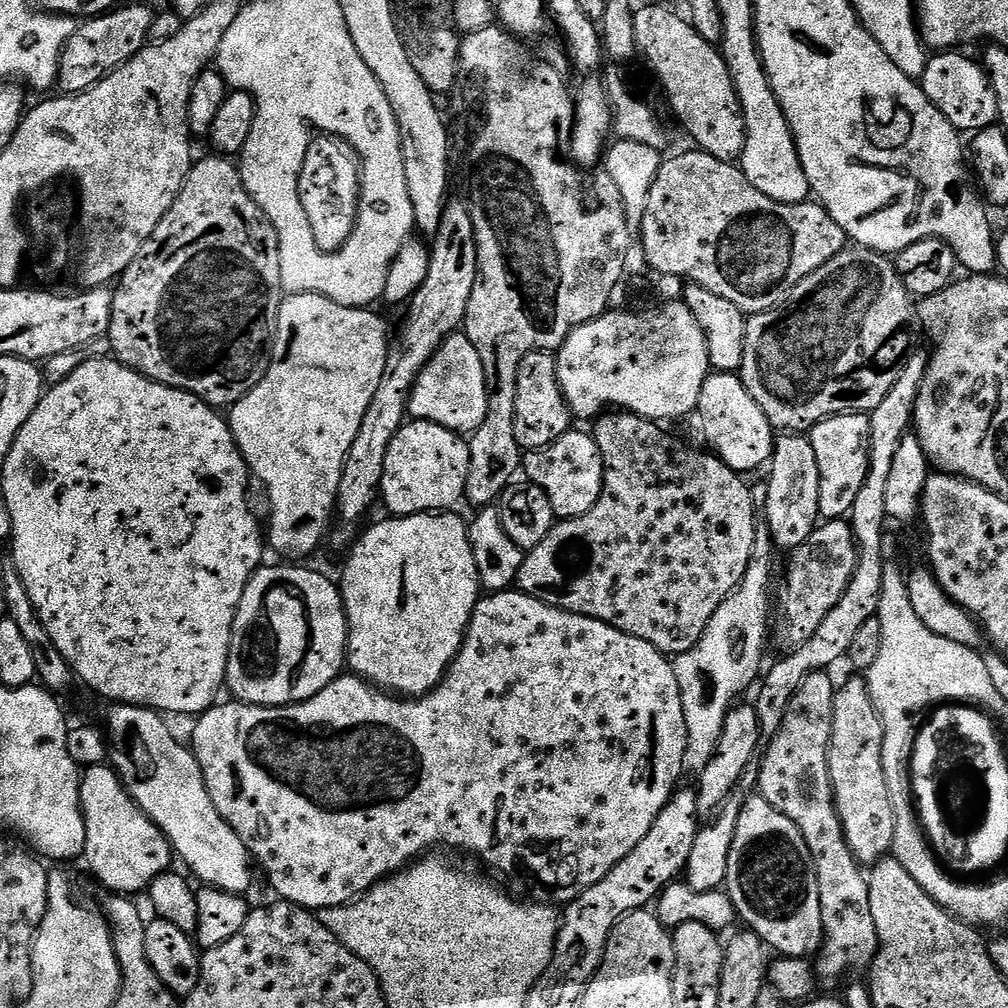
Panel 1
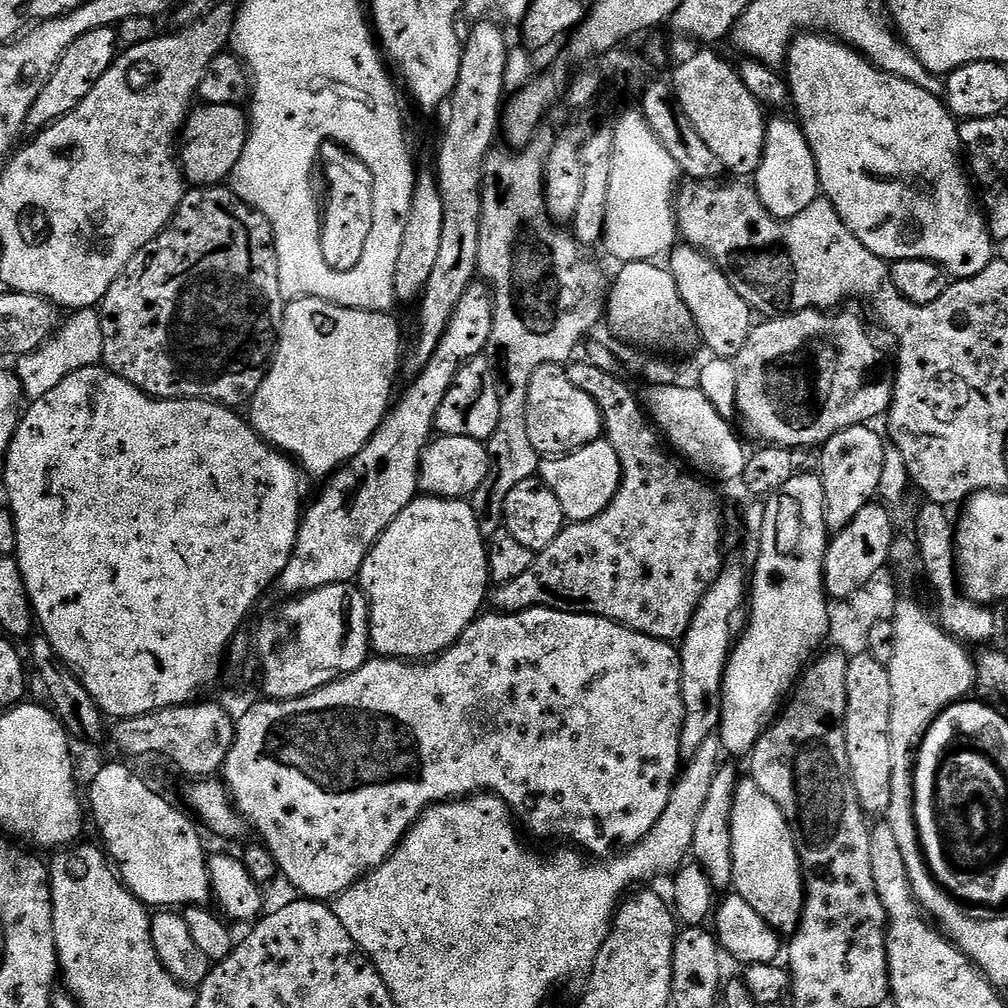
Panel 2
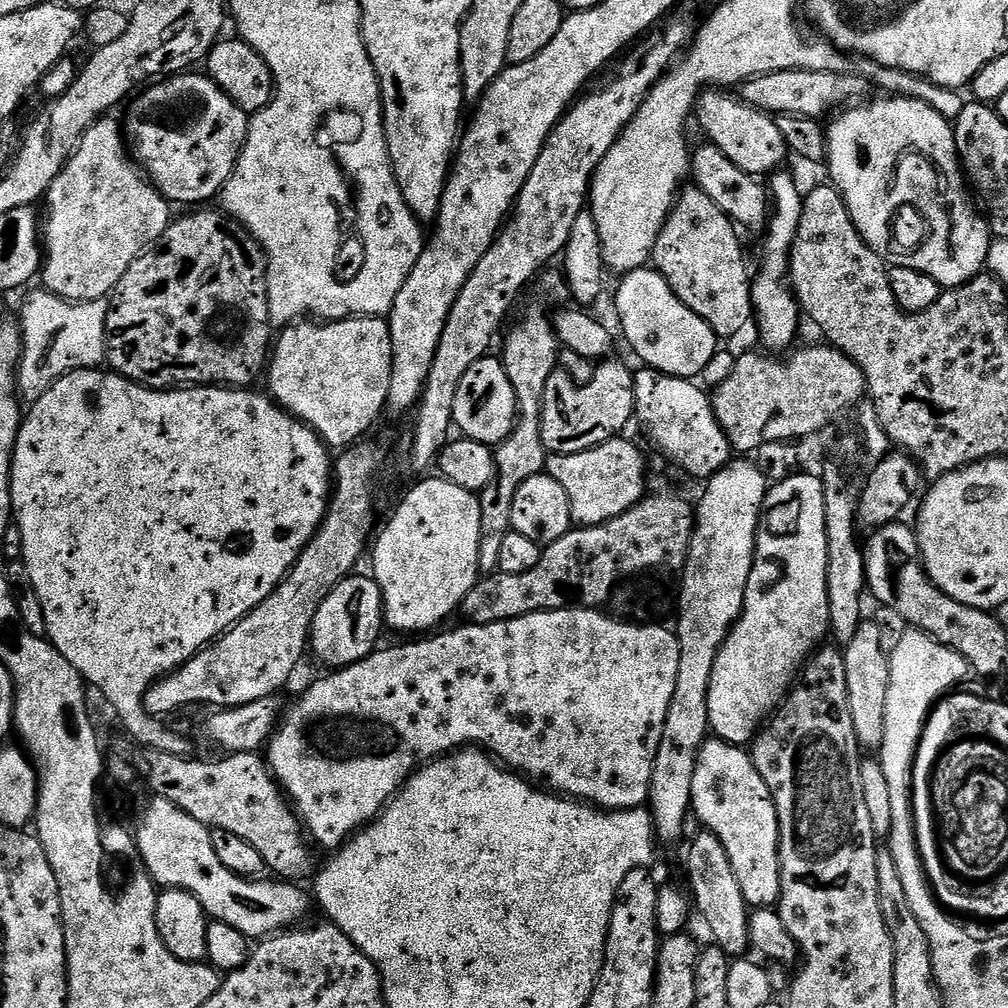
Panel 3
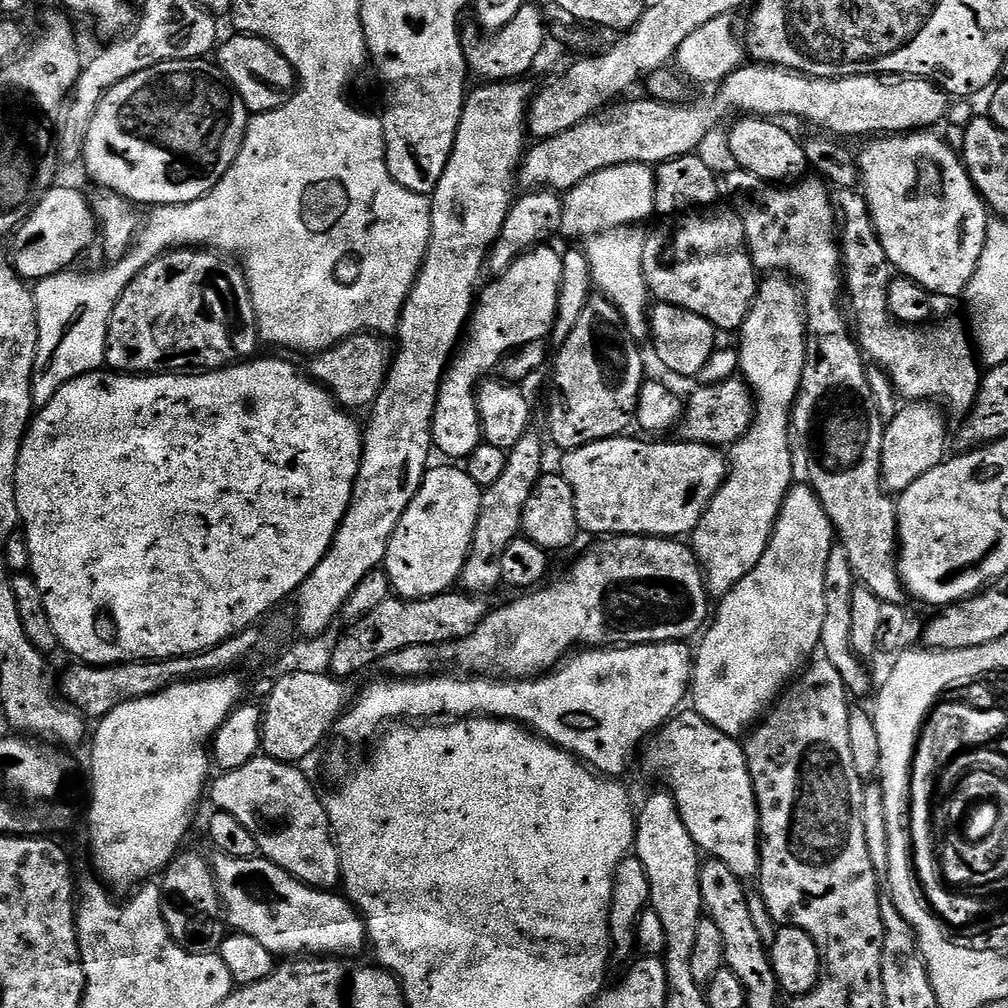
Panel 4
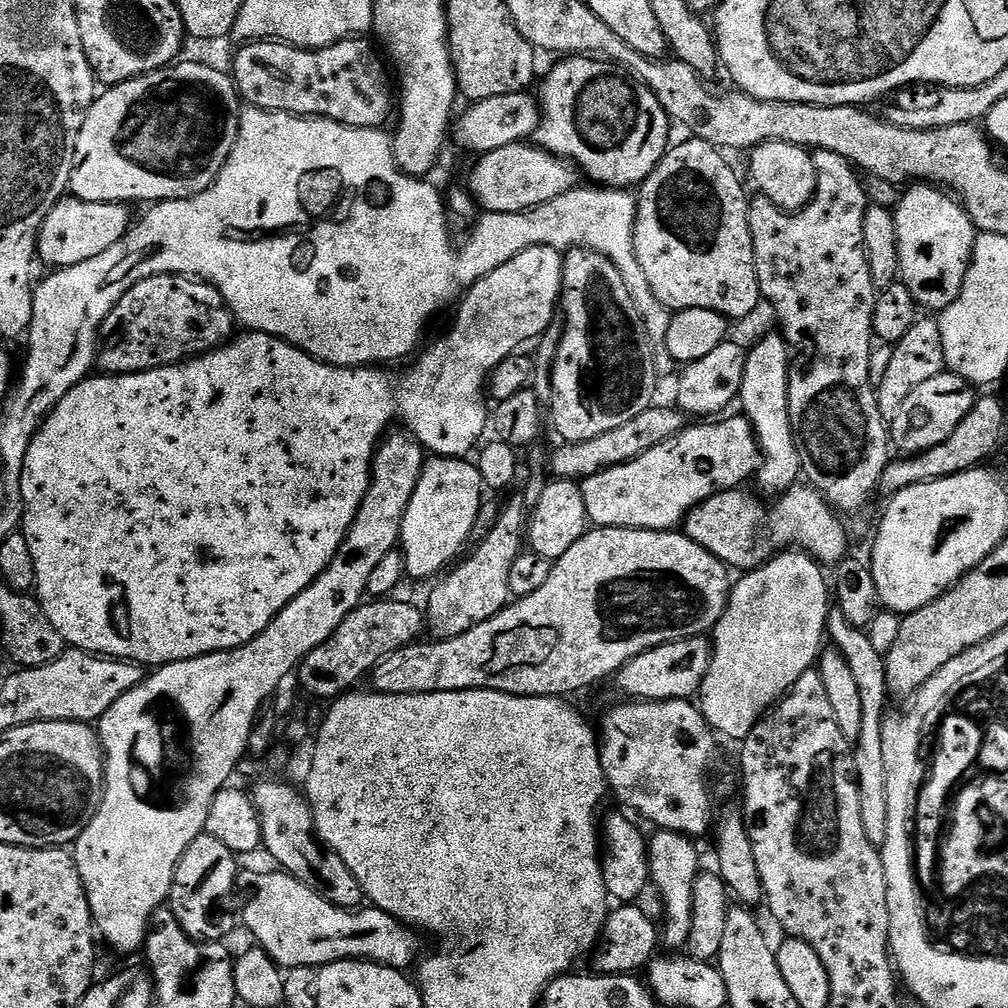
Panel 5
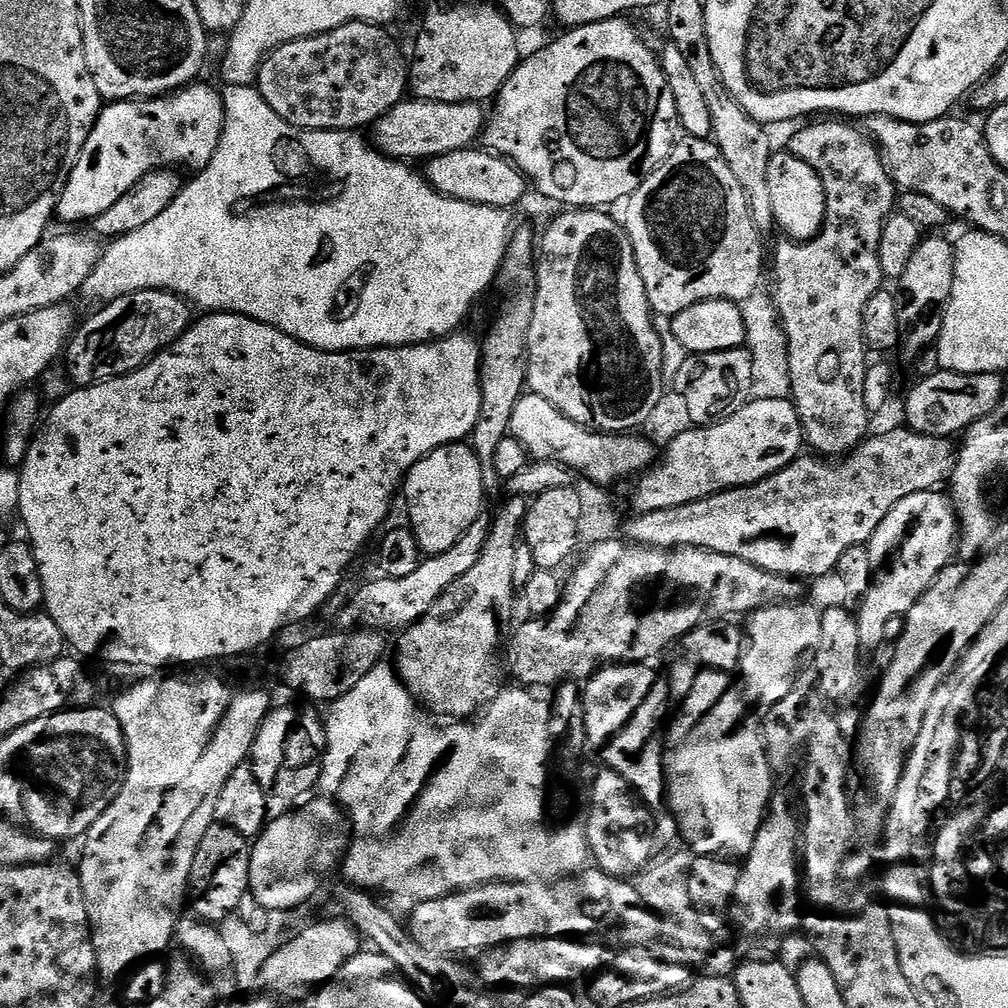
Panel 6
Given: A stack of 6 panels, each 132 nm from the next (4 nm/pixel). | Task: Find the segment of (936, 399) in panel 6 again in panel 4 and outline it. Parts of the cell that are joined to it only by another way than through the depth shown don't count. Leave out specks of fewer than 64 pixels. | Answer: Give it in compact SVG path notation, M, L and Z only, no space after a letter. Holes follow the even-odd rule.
M908 402L892 421L885 423L880 479L889 493L905 492L918 482L918 478L922 478L922 474L930 474L934 466L944 463L944 451L948 448L948 424L943 415L945 413L935 403Z

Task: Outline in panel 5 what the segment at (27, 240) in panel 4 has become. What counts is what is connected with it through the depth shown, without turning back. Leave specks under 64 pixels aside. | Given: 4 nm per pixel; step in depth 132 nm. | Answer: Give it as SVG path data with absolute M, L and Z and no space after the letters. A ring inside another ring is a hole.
M73 195L58 201L54 210L50 210L36 242L39 259L44 259L49 264L49 269L59 270L78 262L86 262L86 258L94 258L97 254L102 254L102 250L110 250L114 242L128 233L133 223L130 209L128 204L86 202Z

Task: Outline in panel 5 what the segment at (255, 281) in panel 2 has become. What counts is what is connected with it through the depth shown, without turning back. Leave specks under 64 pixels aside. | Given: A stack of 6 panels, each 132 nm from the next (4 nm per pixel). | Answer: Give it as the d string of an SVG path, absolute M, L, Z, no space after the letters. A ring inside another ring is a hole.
M151 276L134 285L114 306L101 326L98 341L99 371L113 376L127 376L129 372L149 372L171 364L182 364L233 339L232 324L232 311L213 284L205 284L203 280L191 276Z

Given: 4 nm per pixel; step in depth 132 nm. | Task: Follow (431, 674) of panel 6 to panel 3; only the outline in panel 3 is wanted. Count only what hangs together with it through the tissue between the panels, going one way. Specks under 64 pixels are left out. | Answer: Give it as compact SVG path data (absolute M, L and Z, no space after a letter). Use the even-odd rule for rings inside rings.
M528 304L520 321L512 328L508 337L505 335L502 359L506 378L510 378L510 386L514 386L516 399L516 425L512 433L495 445L496 477L479 493L482 506L482 530L478 558L481 573L491 574L498 569L498 553L502 551L502 541L512 531L510 522L510 506L514 506L514 493L518 486L526 482L526 478L534 478L545 471L549 453L542 442L542 402L546 394L546 382L550 382L553 372L558 368L558 357L562 345L554 331L554 320L540 304Z

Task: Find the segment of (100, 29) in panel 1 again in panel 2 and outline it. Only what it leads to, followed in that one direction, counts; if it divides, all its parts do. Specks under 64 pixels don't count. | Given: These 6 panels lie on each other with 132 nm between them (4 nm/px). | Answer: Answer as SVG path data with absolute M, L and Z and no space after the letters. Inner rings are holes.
M103 28L102 30L89 30L82 34L75 42L70 42L66 54L58 62L54 74L50 74L50 82L42 86L42 94L34 98L34 106L30 106L28 117L24 123L24 132L35 134L44 128L49 128L54 122L58 122L66 114L70 114L94 90L94 86L110 70L110 66L117 58L116 28Z

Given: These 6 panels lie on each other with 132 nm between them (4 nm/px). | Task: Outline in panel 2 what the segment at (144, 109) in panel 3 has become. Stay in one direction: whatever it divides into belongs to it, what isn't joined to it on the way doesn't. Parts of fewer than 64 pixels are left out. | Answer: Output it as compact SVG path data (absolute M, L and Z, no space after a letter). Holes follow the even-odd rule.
M201 103L193 107L184 122L182 147L178 152L187 183L192 186L223 185L227 181L224 179L235 173L238 158L242 158L242 150L246 150L249 127L245 109L235 104Z

